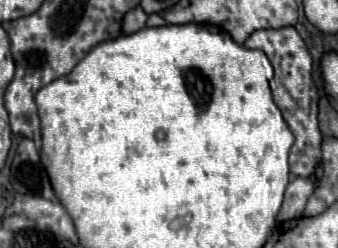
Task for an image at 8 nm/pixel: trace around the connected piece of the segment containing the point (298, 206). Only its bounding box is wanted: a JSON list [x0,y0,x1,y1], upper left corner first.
[277,177,315,223]

